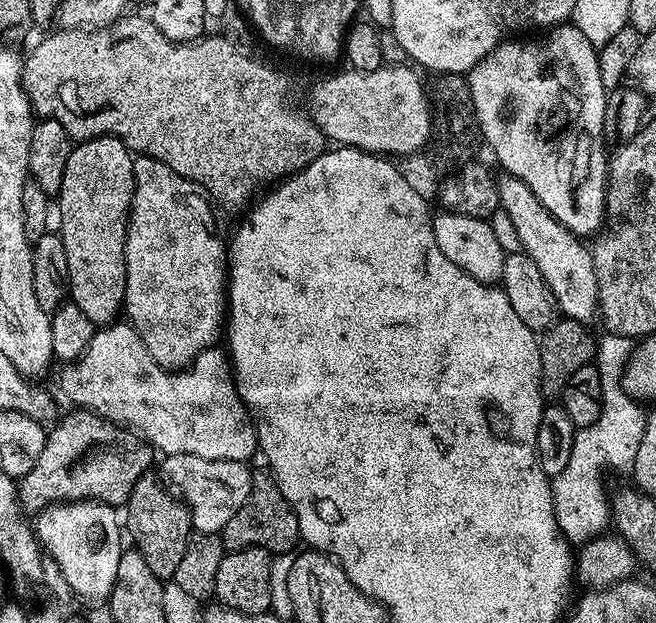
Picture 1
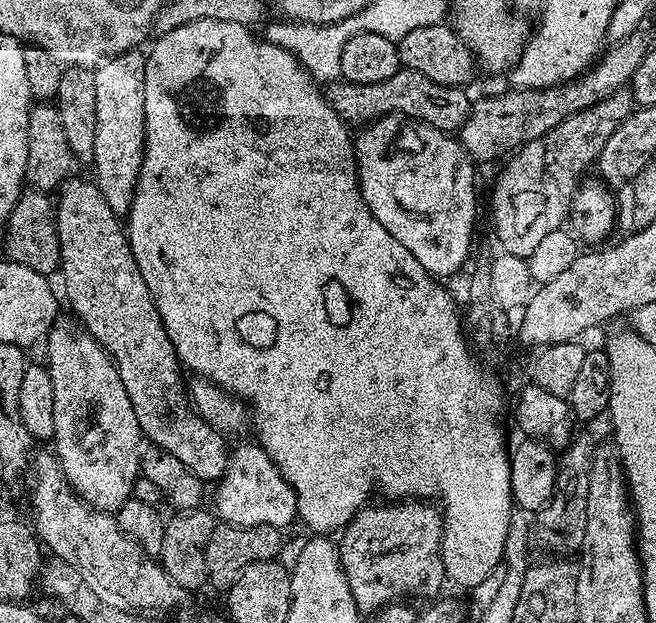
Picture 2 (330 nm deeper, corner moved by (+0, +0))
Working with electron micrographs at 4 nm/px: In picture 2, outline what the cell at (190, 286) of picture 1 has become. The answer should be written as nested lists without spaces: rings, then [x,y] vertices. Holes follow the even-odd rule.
[[[143,51],[123,52],[104,60],[94,69],[94,91],[98,122],[94,126],[94,150],[90,167],[96,171],[94,183],[110,202],[110,210],[127,217],[144,157],[144,83],[146,56]]]

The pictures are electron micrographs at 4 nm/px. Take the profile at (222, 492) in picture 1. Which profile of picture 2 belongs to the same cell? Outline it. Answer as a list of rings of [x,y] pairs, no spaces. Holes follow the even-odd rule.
[[[259,443],[240,444],[228,454],[228,465],[220,475],[216,488],[216,508],[214,512],[225,524],[242,526],[262,526],[269,524],[284,530],[291,520],[297,519],[296,495],[278,470],[276,463],[268,457]]]

